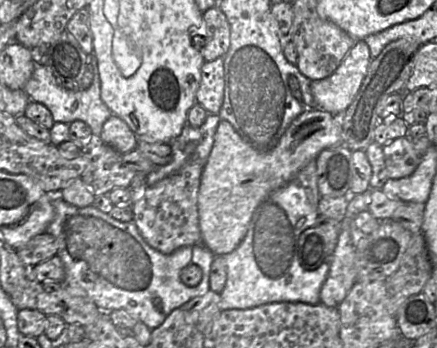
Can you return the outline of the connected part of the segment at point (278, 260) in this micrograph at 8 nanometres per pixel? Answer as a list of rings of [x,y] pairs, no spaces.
[[[311,160],[303,169],[301,169],[297,175],[289,181],[286,185],[272,191],[257,207],[255,210],[252,219],[250,221],[247,233],[239,246],[229,254],[222,255],[226,264],[226,285],[223,291],[220,293],[220,309],[248,309],[252,307],[257,307],[260,305],[274,303],[274,302],[302,302],[306,304],[319,304],[320,303],[320,289],[325,281],[328,271],[329,264],[325,263],[326,260],[314,270],[305,270],[299,262],[299,253],[298,253],[298,238],[300,234],[307,228],[313,227],[315,221],[319,215],[318,213],[318,204],[320,200],[320,193],[317,187],[317,174],[316,174],[316,160]]]

